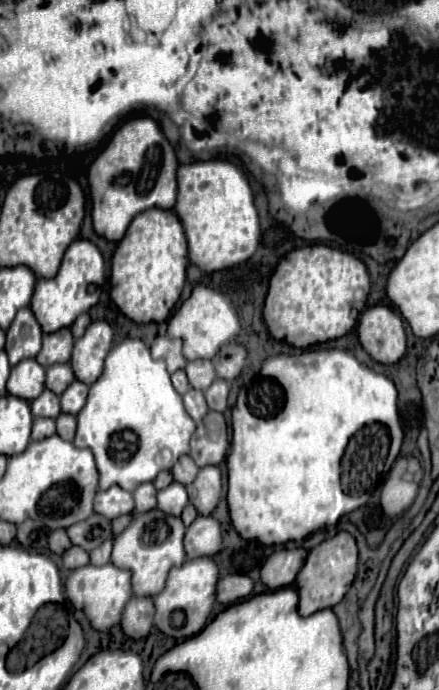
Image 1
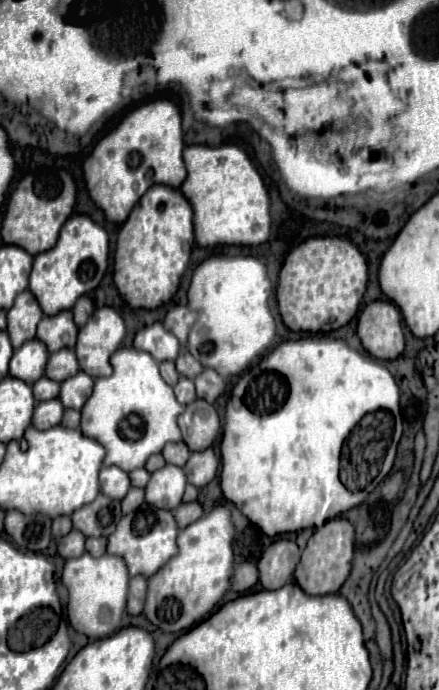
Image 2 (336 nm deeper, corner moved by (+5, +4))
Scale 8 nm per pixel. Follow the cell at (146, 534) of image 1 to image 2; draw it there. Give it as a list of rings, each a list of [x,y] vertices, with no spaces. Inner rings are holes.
[[[142,504],[136,512],[130,512],[122,516],[122,520],[116,526],[116,532],[108,536],[108,554],[122,556],[126,560],[130,576],[144,576],[150,578],[160,566],[164,566],[176,552],[176,536],[178,526],[170,510],[160,510],[150,504]]]

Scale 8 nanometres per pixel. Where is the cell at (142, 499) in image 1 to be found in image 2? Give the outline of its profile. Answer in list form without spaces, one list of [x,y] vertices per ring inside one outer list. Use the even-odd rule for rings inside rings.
[[[136,468],[130,472],[130,482],[132,486],[138,486],[138,488],[144,488],[150,480],[150,474],[146,472],[146,468]]]

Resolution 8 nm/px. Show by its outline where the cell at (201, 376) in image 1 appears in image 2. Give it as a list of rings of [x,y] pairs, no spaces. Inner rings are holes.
[[[182,350],[178,360],[176,360],[176,368],[182,376],[186,378],[196,378],[200,372],[202,372],[202,366],[200,362],[196,362],[196,358],[192,358],[192,354],[188,350]]]

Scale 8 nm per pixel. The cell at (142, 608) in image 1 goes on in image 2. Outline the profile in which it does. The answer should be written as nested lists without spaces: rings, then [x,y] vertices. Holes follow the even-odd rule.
[[[134,576],[130,578],[128,586],[128,614],[138,616],[144,608],[144,598],[146,598],[146,578]]]

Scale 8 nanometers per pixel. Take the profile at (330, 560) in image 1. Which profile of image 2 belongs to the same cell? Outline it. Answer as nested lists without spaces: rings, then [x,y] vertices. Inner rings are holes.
[[[346,518],[328,520],[322,528],[316,528],[312,538],[308,540],[308,546],[304,548],[302,558],[294,572],[296,584],[306,594],[312,594],[312,596],[334,594],[340,590],[340,586],[350,574],[352,556],[354,556],[354,526]]]

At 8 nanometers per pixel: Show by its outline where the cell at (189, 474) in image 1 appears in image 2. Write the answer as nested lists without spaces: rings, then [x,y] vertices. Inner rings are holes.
[[[170,442],[168,446],[164,446],[162,456],[168,464],[184,466],[186,460],[190,458],[190,450],[188,450],[188,446],[184,446],[184,442]]]

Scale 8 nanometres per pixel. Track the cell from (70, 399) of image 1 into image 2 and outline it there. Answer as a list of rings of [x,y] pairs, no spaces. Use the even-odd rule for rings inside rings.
[[[78,372],[76,376],[62,382],[62,390],[60,390],[58,398],[62,400],[64,408],[80,410],[84,406],[84,402],[90,398],[92,388],[94,388],[94,378],[84,372]]]

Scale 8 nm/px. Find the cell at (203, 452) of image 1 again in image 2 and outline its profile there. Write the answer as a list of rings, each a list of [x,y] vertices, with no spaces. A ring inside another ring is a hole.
[[[196,398],[180,414],[178,426],[182,430],[182,440],[192,452],[196,452],[212,446],[220,430],[220,418],[212,404]]]

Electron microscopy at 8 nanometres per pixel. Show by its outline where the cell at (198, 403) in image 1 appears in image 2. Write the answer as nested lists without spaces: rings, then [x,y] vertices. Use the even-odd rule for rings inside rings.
[[[180,378],[178,380],[178,384],[174,386],[174,394],[176,394],[176,400],[180,402],[180,404],[188,404],[188,402],[192,402],[194,398],[196,398],[196,392],[194,392],[194,382],[190,380],[190,378]]]

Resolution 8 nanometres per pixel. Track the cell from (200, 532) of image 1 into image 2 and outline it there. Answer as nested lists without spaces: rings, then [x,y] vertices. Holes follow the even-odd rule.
[[[182,502],[182,504],[176,508],[174,516],[176,516],[178,526],[180,526],[180,528],[186,528],[188,524],[196,522],[196,520],[202,516],[202,506],[200,506],[198,502]]]

